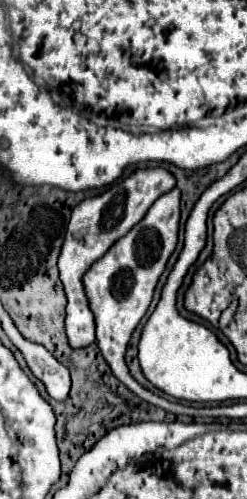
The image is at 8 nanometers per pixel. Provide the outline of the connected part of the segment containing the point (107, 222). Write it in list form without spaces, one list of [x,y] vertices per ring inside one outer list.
[[[162,167],[156,169],[140,169],[132,173],[130,177],[114,183],[110,189],[106,189],[102,195],[96,195],[92,199],[82,201],[74,207],[72,219],[66,227],[66,239],[58,257],[58,269],[60,269],[60,281],[64,285],[68,305],[66,305],[66,335],[68,343],[72,347],[86,347],[94,343],[94,315],[88,305],[88,297],[84,291],[82,275],[100,259],[104,253],[122,239],[138,221],[144,219],[152,203],[162,197],[164,193],[172,191],[176,185],[176,179],[172,173],[168,173]]]

